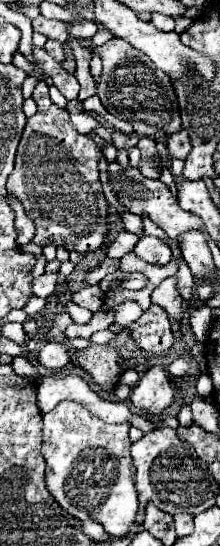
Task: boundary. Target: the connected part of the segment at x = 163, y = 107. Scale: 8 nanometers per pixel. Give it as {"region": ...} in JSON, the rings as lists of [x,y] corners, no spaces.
{"region":[[[89,38],[81,40],[81,44],[91,54],[97,52],[101,62],[103,58],[107,58],[101,70],[101,78],[97,82],[97,96],[109,114],[119,120],[127,120],[139,136],[153,138],[157,130],[163,130],[165,134],[181,130],[181,116],[173,82],[165,72],[157,70],[157,66],[153,66],[153,62],[145,54],[141,54],[139,50],[129,46],[129,42],[119,38],[113,38],[99,48],[95,48]]]}

